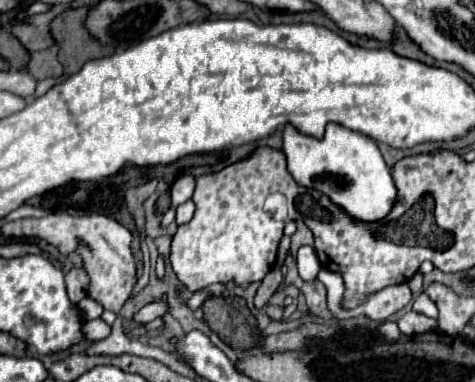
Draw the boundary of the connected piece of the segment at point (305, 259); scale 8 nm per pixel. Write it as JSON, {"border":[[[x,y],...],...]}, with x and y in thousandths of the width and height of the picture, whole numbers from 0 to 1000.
{"border":[[[634,644],[625,660],[625,702],[629,702],[629,723],[642,738],[663,738],[667,717],[676,712],[676,691],[667,675],[667,660],[659,644]]]}

